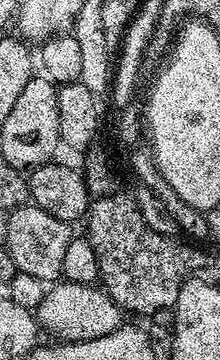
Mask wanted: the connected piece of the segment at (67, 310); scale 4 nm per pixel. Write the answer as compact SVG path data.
M61 280L56 284L50 285L46 290L49 291L46 292L45 299L38 304L37 308L35 307L36 319L42 331L47 332L47 330L50 330L55 337L62 338L65 341L62 343L90 342L99 336L107 336L111 332L115 332L123 324L121 307L111 300L111 296L105 293L100 285L88 286L87 284L75 284L74 282Z

